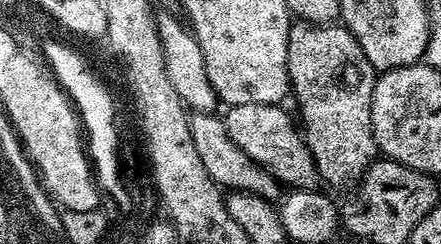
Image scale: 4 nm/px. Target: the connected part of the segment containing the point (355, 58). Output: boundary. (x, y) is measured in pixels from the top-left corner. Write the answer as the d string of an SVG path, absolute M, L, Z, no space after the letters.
M305 22L291 23L290 33L288 34L288 58L286 59L286 69L290 75L290 87L292 89L293 99L298 99L298 112L302 115L300 118L300 131L306 137L306 145L314 159L314 165L318 167L319 177L326 180L334 188L342 188L345 184L349 186L357 185L362 178L362 173L370 167L376 156L376 145L374 142L374 131L372 130L372 90L376 79L376 69L364 58L360 46L356 42L354 35L347 30L341 23L332 24L308 24Z

